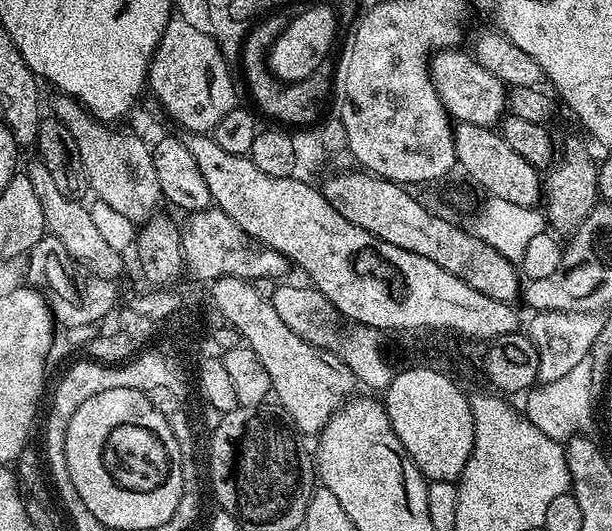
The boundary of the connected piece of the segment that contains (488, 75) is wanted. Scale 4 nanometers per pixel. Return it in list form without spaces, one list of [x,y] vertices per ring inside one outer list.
[[[451,48],[437,51],[431,57],[429,63],[432,84],[451,119],[491,128],[497,127],[507,109],[508,87],[496,76],[492,76],[492,72],[488,72],[488,68],[475,62],[473,53],[461,54],[462,52],[461,49]]]

